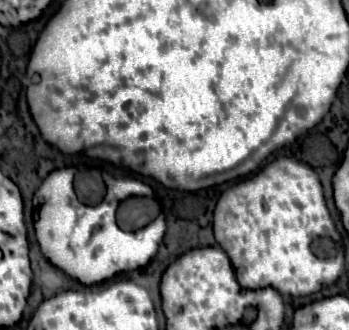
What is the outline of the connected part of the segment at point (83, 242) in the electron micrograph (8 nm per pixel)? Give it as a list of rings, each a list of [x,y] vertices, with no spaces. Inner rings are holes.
[[[74,167],[56,169],[42,181],[38,191],[34,193],[34,209],[38,209],[38,221],[34,223],[34,227],[44,257],[84,285],[102,283],[116,273],[134,271],[148,265],[150,259],[156,255],[166,231],[166,217],[162,213],[138,231],[122,231],[114,217],[119,204],[131,196],[150,197],[154,191],[135,178],[115,176],[103,169],[102,175],[106,184],[106,195],[96,205],[84,205],[78,199],[74,191]]]

